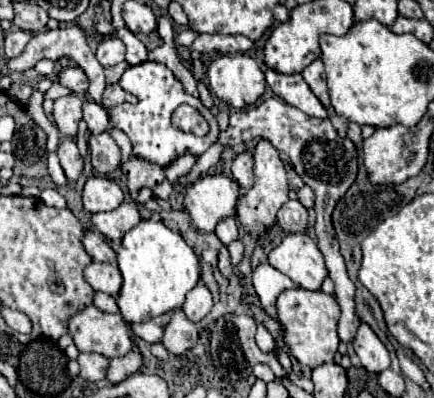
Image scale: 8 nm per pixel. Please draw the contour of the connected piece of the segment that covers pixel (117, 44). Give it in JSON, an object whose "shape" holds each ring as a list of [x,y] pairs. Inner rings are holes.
{"shape":[[[103,39],[97,47],[97,61],[107,69],[113,67],[117,63],[121,63],[125,59],[125,45],[121,43],[121,39]]]}

